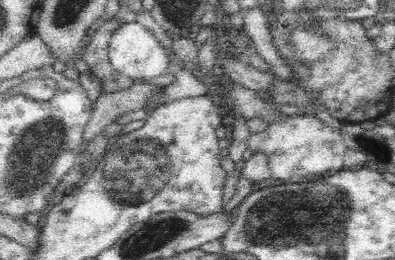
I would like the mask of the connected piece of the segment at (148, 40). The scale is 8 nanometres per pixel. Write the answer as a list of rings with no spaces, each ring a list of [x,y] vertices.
[[[129,22],[117,28],[107,46],[107,57],[117,73],[124,73],[133,81],[149,81],[157,75],[169,76],[169,56],[165,46],[144,26]]]

